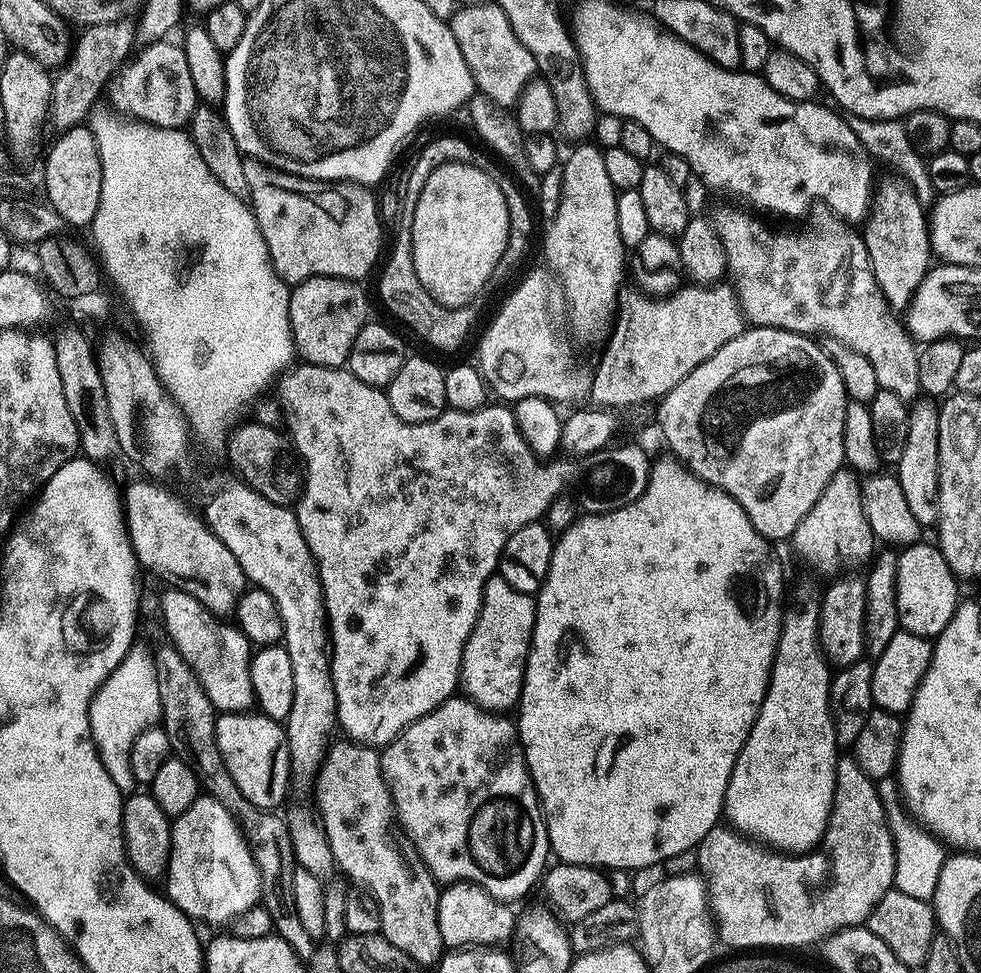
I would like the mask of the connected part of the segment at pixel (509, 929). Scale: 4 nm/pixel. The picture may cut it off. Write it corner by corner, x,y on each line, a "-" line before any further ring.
458,880
441,891
438,898
438,930
442,934
445,949
496,948
504,946
516,934
517,913
511,912
505,901
494,898
485,888

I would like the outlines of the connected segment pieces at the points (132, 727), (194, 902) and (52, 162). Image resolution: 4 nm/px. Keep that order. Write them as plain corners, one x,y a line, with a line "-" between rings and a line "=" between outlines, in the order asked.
133,646
126,658
122,658
118,667
104,679
88,707
96,753
100,755
102,766
106,766
106,774
116,780
121,794
131,793
134,788
130,770
130,750
134,738
138,738
142,730
153,727
160,720
158,680
156,656
140,646
=
201,794
182,815
171,821
172,849
168,859
166,881
168,889
166,895
173,904
177,904
193,921
205,920
214,924
224,920
227,916
239,917
246,910
260,903
260,871
254,862
248,843
244,840
244,833
235,818
213,796
=
87,126
65,128
52,144
52,149
43,157
44,192
47,203
61,216
63,223
87,229
94,214
98,214
98,202
102,198
102,162
94,134

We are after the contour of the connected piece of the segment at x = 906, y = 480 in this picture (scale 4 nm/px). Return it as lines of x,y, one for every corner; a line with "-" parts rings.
920,398
909,407
910,427
906,433
906,447
902,458
894,466
894,475
902,486
902,494
914,518
922,526
935,525
938,518
938,438
940,437
940,409
932,398

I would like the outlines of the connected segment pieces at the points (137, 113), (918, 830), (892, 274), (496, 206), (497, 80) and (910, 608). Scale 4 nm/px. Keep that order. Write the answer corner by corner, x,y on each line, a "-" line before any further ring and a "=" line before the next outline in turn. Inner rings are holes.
167,39
156,44
143,45
123,65
119,73
120,100
130,116
144,120
159,128
183,129
192,119
198,106
194,82
190,70
186,67
186,54
179,43
168,44
-
124,72
124,73
123,73
=
882,779
879,781
878,787
880,801
888,819
888,829
892,831
892,849
896,851
894,878
892,879
895,891
910,894
910,898
931,901
934,890
938,886
938,874
946,859
945,847
908,815
895,779
=
895,179
875,185
870,196
868,214
862,224
862,235
872,273
886,302
893,310
904,310
914,298
922,278
926,278
934,253
928,240
929,217
925,205
920,204
907,180
=
453,162
438,166
438,170
426,178
426,186
422,186
422,194
418,194
418,206
414,206
414,270
422,286
426,286
429,294
447,308
471,305
472,299
484,287
489,287
494,266
498,266
498,258
502,258
502,250
506,250
508,241
508,207
506,198
502,198
499,182
491,171
483,172
474,165
472,162
=
481,2
476,6
457,7
450,23
454,42
458,42
458,50
462,50
466,66
470,66
473,85
486,98
511,109
521,90
537,75
537,69
533,55
519,42
511,29
510,18
506,18
506,14
496,3
=
924,543
909,544
897,555
896,601
901,629
910,634
935,638
942,630
946,630
950,618
954,618
962,593
958,577
950,570
939,547
935,543

